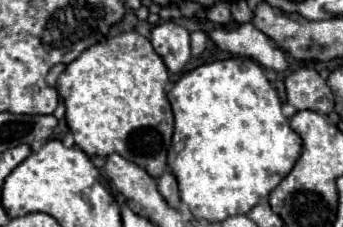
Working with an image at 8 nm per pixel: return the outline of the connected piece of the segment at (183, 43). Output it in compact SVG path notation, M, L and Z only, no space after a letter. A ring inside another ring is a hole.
M174 22L154 26L150 42L154 44L158 56L162 56L166 68L174 74L180 72L190 60L190 34Z

